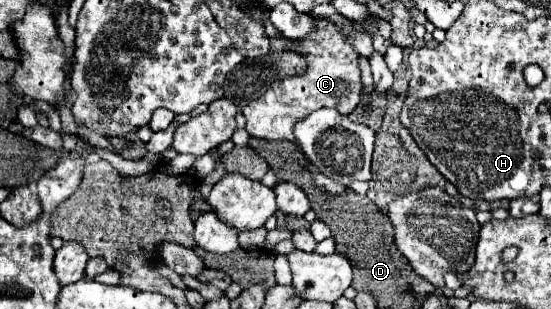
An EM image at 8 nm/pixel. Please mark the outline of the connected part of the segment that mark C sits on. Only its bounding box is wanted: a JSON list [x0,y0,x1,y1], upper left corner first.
[241,18,361,142]

